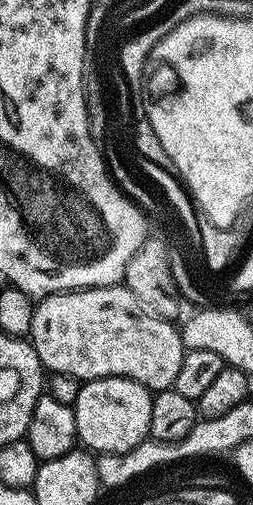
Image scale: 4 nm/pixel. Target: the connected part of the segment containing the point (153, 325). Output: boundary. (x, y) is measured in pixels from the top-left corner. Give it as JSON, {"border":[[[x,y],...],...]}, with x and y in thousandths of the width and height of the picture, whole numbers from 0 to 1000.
{"border":[[[482,560],[419,562],[407,570],[320,570],[273,578],[213,578],[202,586],[166,588],[142,600],[138,620],[130,622],[130,638],[115,659],[115,679],[138,689],[138,699],[154,705],[158,717],[190,739],[237,737],[249,745],[285,745],[308,756],[340,756],[352,752],[395,752],[419,745],[490,745],[514,752],[534,752],[549,760],[569,760],[577,768],[593,768],[601,778],[636,776],[652,768],[680,766],[700,749],[700,733],[715,729],[731,683],[711,651],[688,650],[672,632],[621,626],[609,618],[565,608],[526,580],[514,578]]]}

